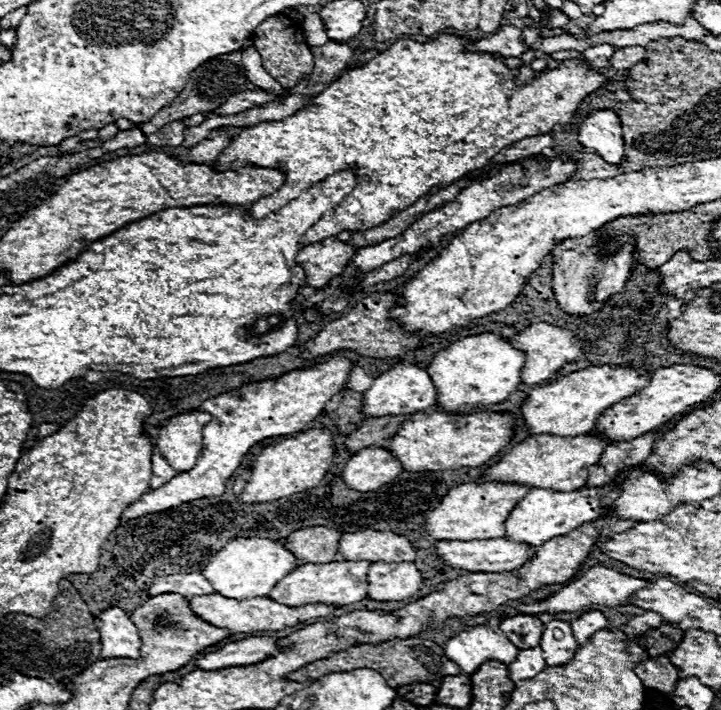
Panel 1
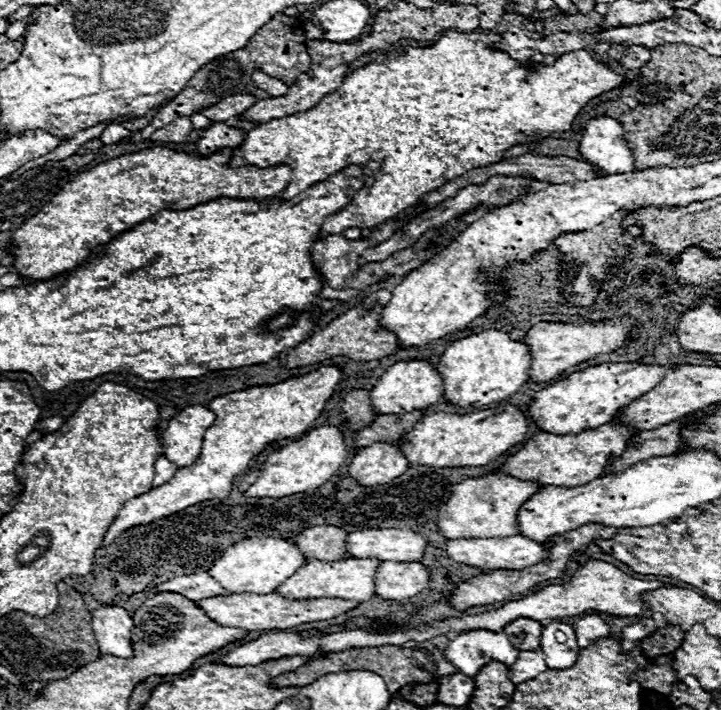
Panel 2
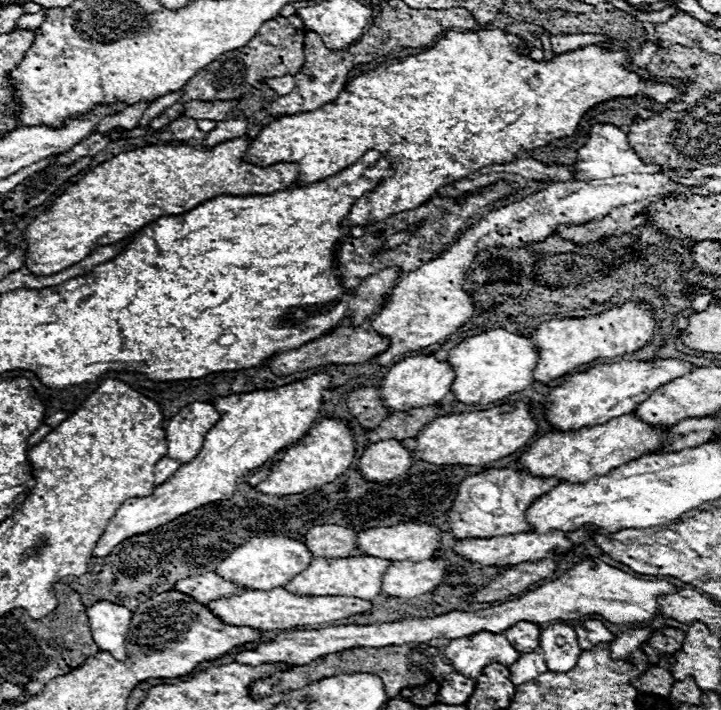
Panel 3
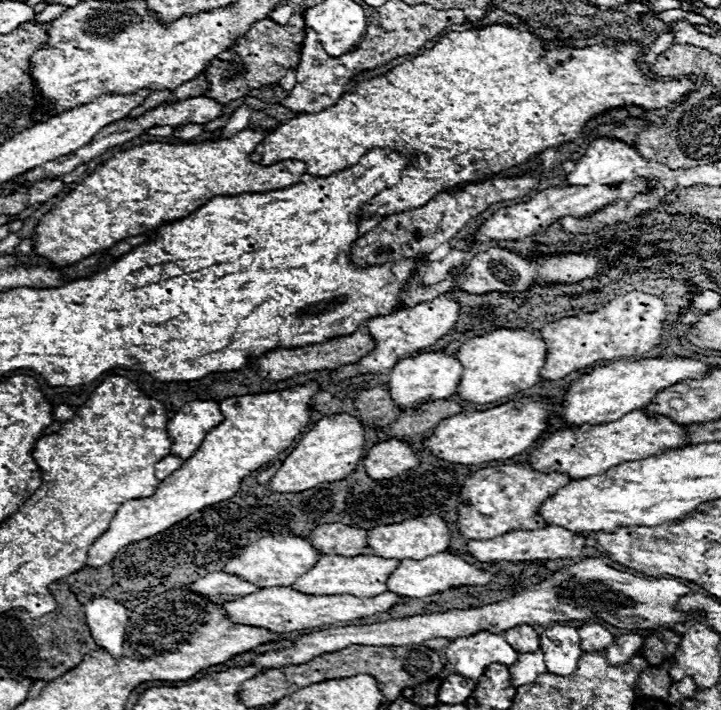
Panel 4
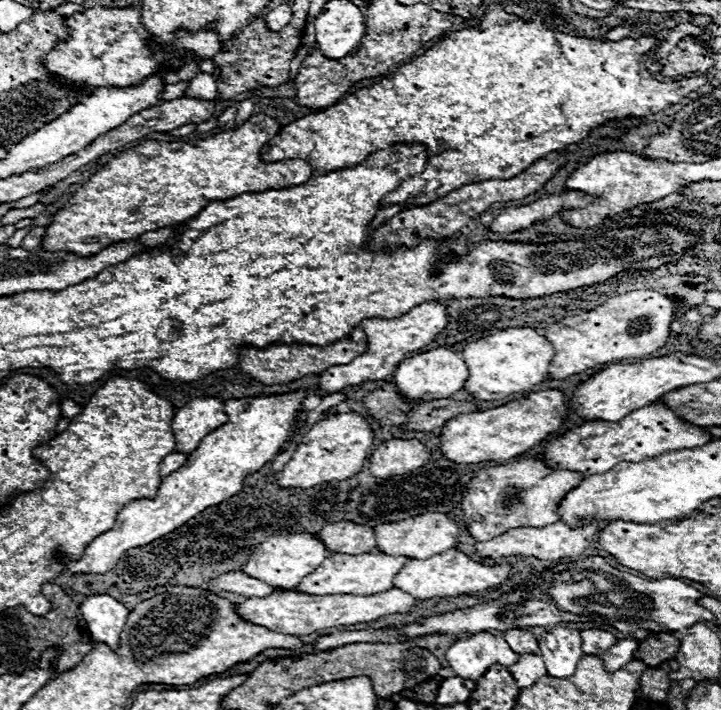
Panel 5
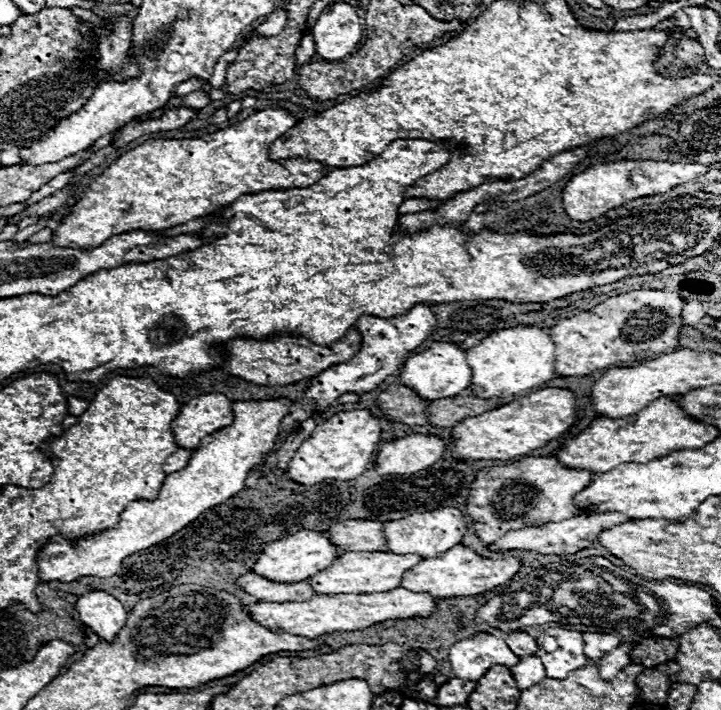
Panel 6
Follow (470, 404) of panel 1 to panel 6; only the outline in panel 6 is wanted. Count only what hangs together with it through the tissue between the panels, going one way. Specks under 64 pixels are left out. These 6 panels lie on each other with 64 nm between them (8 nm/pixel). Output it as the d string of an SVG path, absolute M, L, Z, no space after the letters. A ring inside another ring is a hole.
M534 326L504 328L490 334L466 350L466 360L472 368L472 394L478 398L506 398L514 394L528 394L540 388L542 384L556 378L554 350L556 346L550 336Z

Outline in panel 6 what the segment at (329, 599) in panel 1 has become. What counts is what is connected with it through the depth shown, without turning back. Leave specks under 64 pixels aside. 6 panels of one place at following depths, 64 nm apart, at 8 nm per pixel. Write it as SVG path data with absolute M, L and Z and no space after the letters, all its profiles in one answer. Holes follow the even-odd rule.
M348 552L338 556L328 568L308 578L316 594L374 594L400 586L402 574L418 564L420 556L392 556L390 552Z

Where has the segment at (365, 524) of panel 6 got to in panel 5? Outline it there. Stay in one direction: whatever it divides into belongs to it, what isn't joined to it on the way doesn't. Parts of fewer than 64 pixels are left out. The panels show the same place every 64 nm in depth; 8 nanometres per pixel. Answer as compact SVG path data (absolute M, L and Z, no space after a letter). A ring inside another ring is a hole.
M352 522L326 524L316 534L316 538L324 542L324 546L330 552L340 552L340 554L364 554L376 548L374 528L358 526Z

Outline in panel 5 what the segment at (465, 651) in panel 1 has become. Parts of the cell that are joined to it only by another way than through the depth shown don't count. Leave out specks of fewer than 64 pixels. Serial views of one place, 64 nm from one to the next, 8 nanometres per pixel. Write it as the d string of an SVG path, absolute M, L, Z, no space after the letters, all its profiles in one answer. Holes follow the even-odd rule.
M478 632L456 640L448 648L446 660L456 672L456 676L476 682L492 664L516 664L518 654L508 646L508 642L502 636Z

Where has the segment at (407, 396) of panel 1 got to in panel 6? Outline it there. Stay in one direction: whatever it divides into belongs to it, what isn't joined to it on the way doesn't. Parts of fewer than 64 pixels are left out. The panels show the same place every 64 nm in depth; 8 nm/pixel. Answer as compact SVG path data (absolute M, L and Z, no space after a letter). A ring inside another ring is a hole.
M432 342L428 350L422 354L416 354L404 362L404 368L400 372L400 382L408 388L412 388L420 398L426 400L438 400L438 398L452 398L466 390L472 380L472 370L466 362L466 354L460 346L448 344L448 342Z

